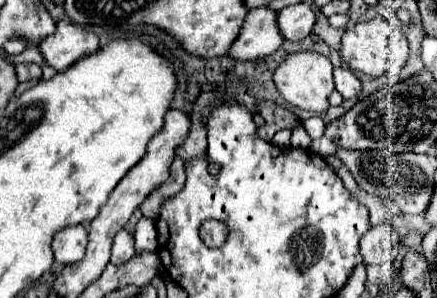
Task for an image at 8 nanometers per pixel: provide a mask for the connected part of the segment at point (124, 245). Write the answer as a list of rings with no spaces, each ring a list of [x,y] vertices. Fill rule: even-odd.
[[[120,230],[116,236],[114,236],[114,244],[112,244],[112,264],[124,264],[128,262],[132,256],[134,256],[134,236],[126,230]]]

